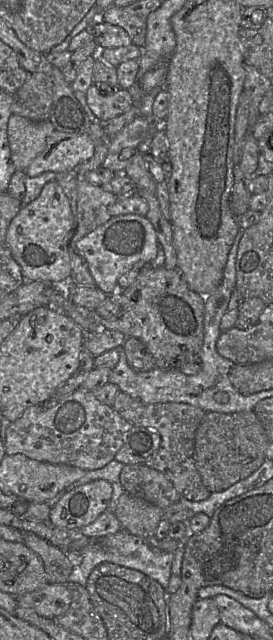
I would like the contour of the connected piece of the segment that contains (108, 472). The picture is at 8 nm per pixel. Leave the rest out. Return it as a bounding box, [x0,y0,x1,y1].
[47,461,125,513]

